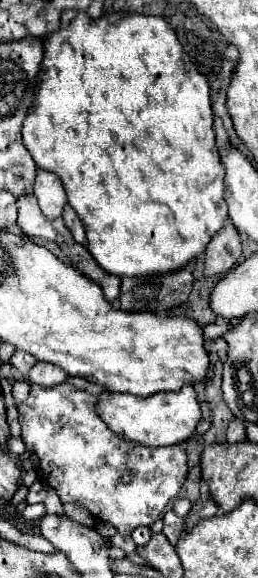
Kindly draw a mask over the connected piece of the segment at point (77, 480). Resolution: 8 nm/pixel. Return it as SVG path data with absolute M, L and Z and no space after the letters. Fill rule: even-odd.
M61 383L55 387L35 387L31 385L27 401L17 405L19 423L21 423L21 439L27 449L39 459L41 481L53 487L61 499L61 503L73 503L89 509L95 517L105 515L105 523L113 525L121 535L129 535L139 525L153 525L165 505L177 497L181 483L187 477L187 457L181 445L171 447L145 447L135 445L131 441L121 439L93 411L95 395L87 391L79 391L69 383Z

